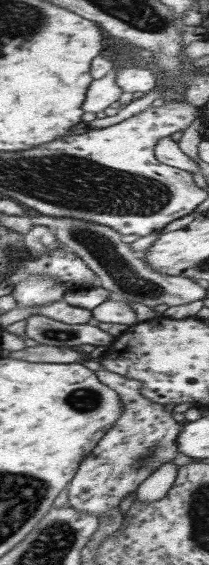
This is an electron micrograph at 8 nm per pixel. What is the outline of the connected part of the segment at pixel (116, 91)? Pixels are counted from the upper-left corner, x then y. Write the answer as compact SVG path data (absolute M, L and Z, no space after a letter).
M114 63L114 69L107 73L107 75L104 75L101 79L91 80L91 83L87 86L83 103L81 104L81 109L85 113L95 114L97 111L103 111L103 109L105 109L105 107L109 107L113 101L117 101L119 99L119 96L123 91L121 91L120 87L117 87L114 80L117 68L123 67L119 67L116 63Z

